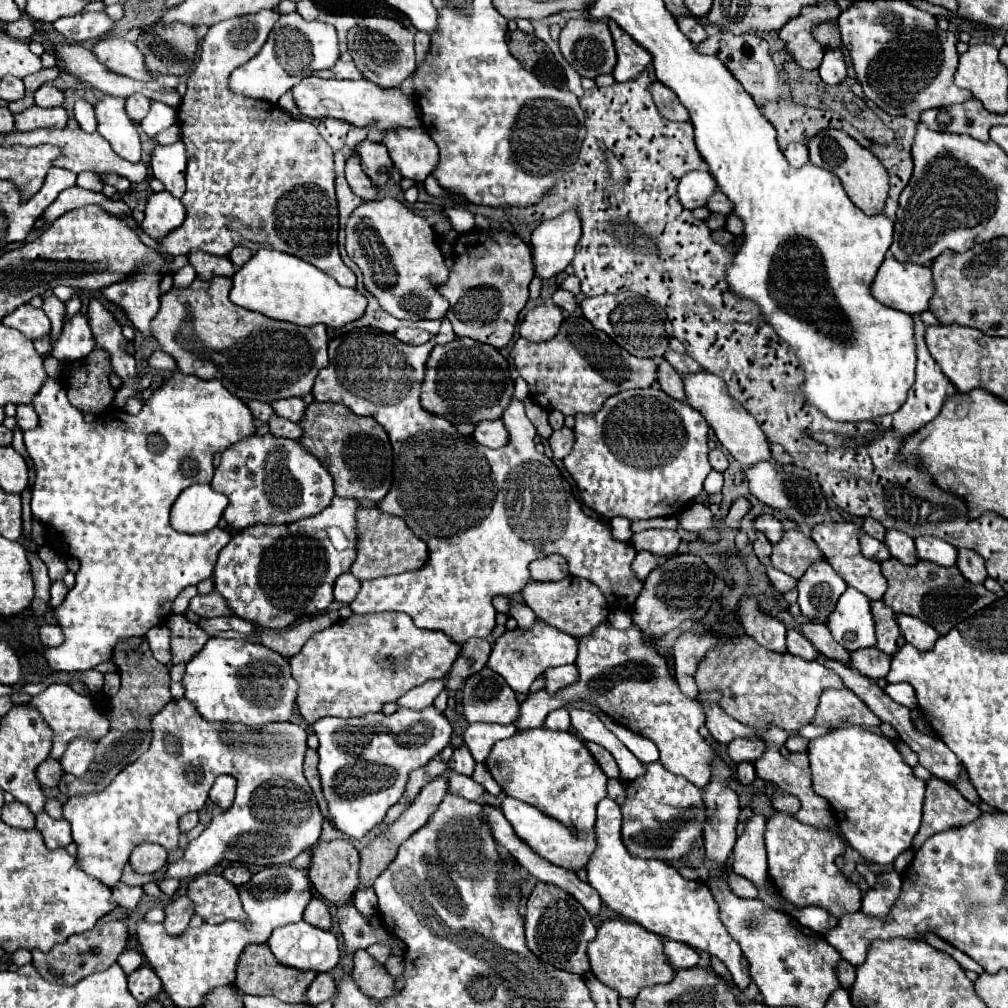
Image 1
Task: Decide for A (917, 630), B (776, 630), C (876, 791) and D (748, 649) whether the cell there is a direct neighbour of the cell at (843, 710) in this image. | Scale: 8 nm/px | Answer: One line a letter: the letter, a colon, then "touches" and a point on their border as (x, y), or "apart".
A: apart
B: apart
C: touches (854, 725)
D: touches (820, 697)

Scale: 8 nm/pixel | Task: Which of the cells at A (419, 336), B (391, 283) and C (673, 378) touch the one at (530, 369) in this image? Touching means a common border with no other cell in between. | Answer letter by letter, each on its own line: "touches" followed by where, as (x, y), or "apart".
A: apart
B: apart
C: touches (657, 371)

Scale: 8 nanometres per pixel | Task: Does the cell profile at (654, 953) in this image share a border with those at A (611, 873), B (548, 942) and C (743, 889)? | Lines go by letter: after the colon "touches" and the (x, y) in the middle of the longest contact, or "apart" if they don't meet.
A: touches (644, 927)
B: touches (587, 948)
C: apart

